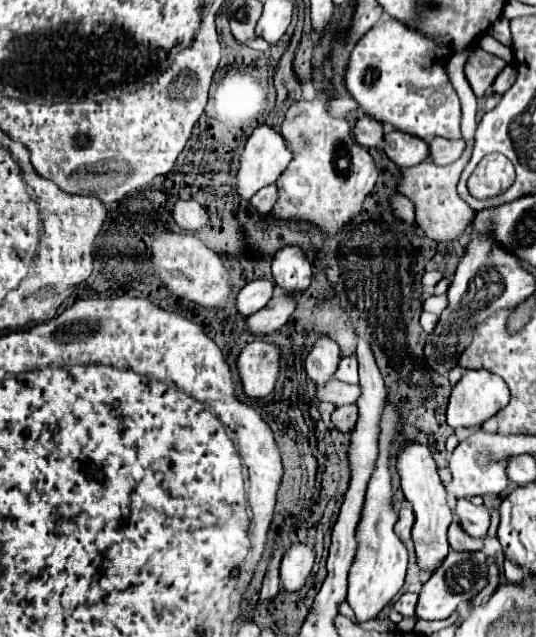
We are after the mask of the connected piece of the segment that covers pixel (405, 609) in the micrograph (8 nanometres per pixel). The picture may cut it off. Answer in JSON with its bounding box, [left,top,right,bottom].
[394,592,418,618]

